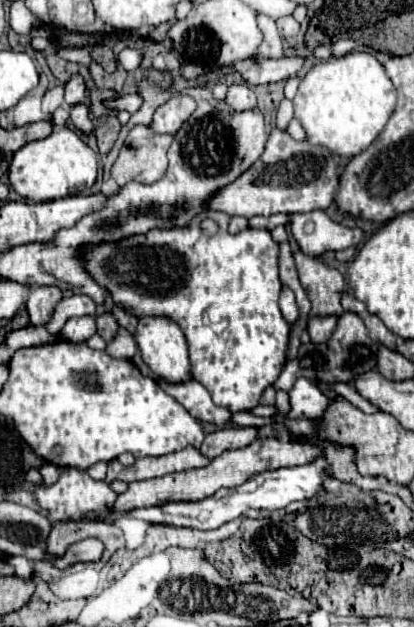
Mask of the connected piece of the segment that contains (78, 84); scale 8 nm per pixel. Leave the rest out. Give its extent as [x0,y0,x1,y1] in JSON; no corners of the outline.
[66,76,84,106]

